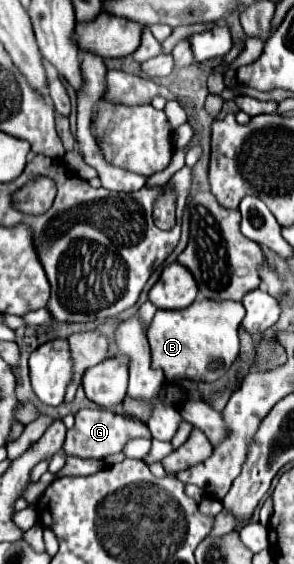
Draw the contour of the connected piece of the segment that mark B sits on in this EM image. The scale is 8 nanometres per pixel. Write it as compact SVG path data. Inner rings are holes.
M198 297L190 307L168 311L158 309L150 327L148 343L152 351L152 367L162 369L166 381L192 379L216 381L228 373L238 357L238 327L244 319L244 305L238 301L214 301Z

